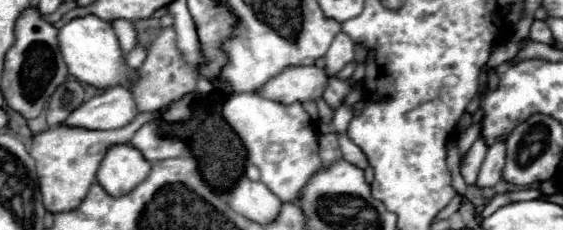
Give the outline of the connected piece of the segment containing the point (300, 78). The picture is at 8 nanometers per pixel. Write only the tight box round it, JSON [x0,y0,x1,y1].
[255,65,327,103]

